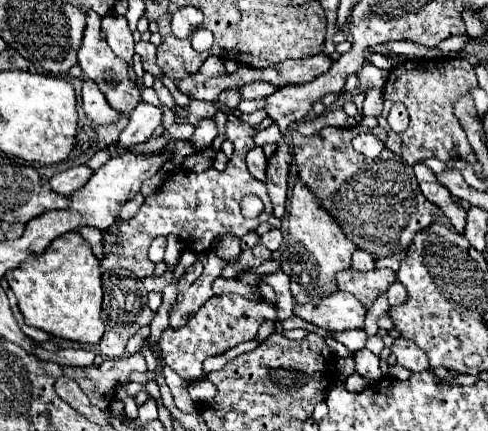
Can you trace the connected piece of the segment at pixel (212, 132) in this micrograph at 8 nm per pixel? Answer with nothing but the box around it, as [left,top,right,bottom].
[189,117,217,153]

